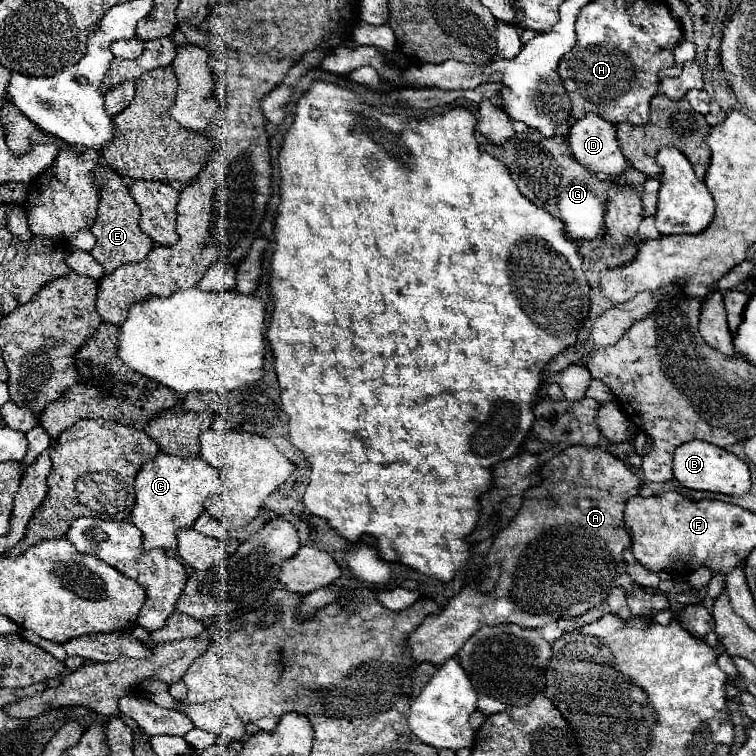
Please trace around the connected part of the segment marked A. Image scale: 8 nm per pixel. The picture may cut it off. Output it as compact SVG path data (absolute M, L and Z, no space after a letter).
M572 446L566 448L556 462L544 464L542 484L526 490L520 512L510 520L508 528L496 536L490 554L484 558L484 568L496 562L500 564L496 588L490 594L482 594L476 586L466 586L454 598L450 598L450 606L446 604L438 616L432 614L424 618L424 622L408 636L412 660L416 664L432 662L434 666L442 666L446 660L456 656L470 634L478 632L480 626L512 622L526 628L538 628L548 622L574 618L600 606L610 588L620 586L630 592L636 584L630 578L628 566L622 558L622 552L632 546L632 536L624 524L624 506L628 498L640 492L642 484L644 478L640 478L604 448Z

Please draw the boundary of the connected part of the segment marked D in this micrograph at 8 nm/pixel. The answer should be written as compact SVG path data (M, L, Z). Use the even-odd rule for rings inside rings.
M588 114L586 118L578 120L572 128L570 128L570 136L568 136L568 142L570 142L570 150L572 150L572 156L584 166L588 168L592 174L606 174L606 176L614 176L614 174L620 174L628 162L624 162L624 156L622 156L622 150L618 146L618 140L616 140L616 126L604 118L600 118L598 114Z

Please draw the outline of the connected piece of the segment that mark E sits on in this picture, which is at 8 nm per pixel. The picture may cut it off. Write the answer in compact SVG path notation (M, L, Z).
M102 166L102 170L98 170L98 174L102 174L102 178L106 178L106 182L102 182L104 188L102 188L102 202L98 204L98 222L94 222L94 226L90 228L90 232L96 236L96 246L92 248L90 254L94 256L94 260L98 264L104 266L104 274L110 274L112 270L116 270L118 266L122 266L126 262L144 260L148 256L148 252L154 248L154 242L138 226L140 210L130 194L124 178L106 166Z

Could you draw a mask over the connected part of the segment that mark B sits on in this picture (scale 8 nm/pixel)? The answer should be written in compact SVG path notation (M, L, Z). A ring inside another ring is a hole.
M692 440L688 444L678 446L674 452L674 478L692 490L702 492L718 492L728 496L742 496L750 490L750 470L744 460L734 456L724 448L716 448L702 440Z

